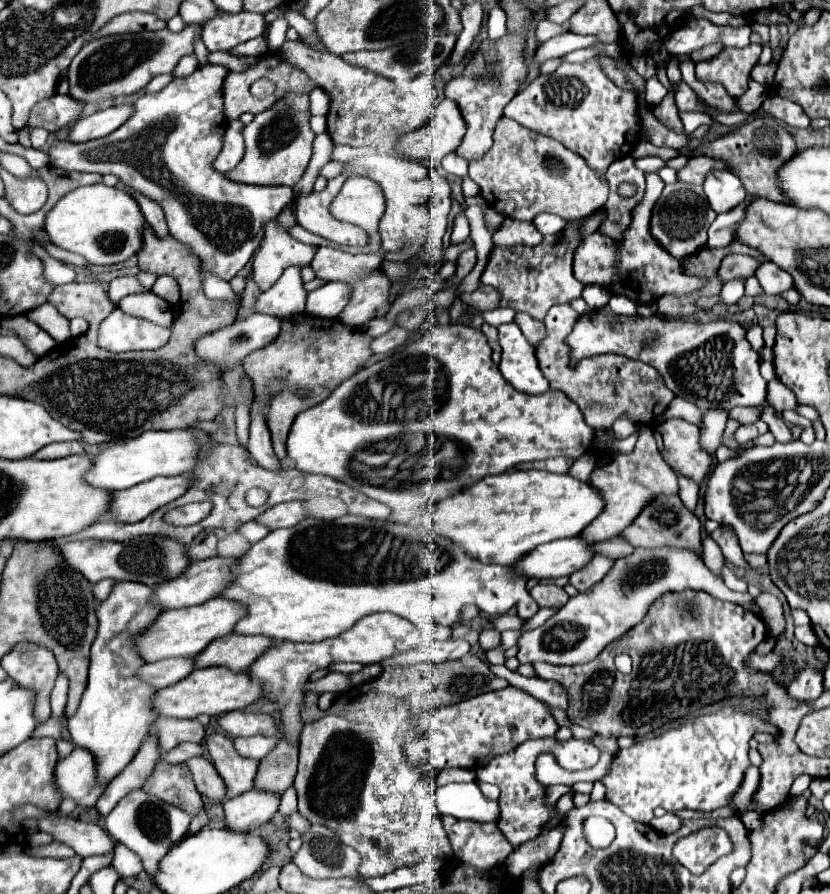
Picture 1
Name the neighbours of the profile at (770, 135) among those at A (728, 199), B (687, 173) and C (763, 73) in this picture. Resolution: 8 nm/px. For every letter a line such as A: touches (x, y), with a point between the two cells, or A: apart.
A: touches (740, 181)
B: touches (715, 158)
C: apart

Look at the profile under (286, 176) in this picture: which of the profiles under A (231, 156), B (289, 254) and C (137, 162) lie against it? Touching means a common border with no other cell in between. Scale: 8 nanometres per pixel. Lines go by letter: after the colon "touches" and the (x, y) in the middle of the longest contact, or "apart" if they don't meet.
A: touches (244, 150)
B: apart
C: touches (256, 184)

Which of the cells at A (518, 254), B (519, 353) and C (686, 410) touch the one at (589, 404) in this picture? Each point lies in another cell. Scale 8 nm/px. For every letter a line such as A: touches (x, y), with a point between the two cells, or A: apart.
A: touches (554, 305)
B: touches (540, 369)
C: touches (668, 406)

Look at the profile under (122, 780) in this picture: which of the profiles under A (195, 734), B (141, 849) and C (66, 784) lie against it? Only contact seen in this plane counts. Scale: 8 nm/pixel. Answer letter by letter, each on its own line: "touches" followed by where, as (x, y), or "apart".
A: touches (157, 739)
B: touches (120, 800)
C: touches (101, 795)

